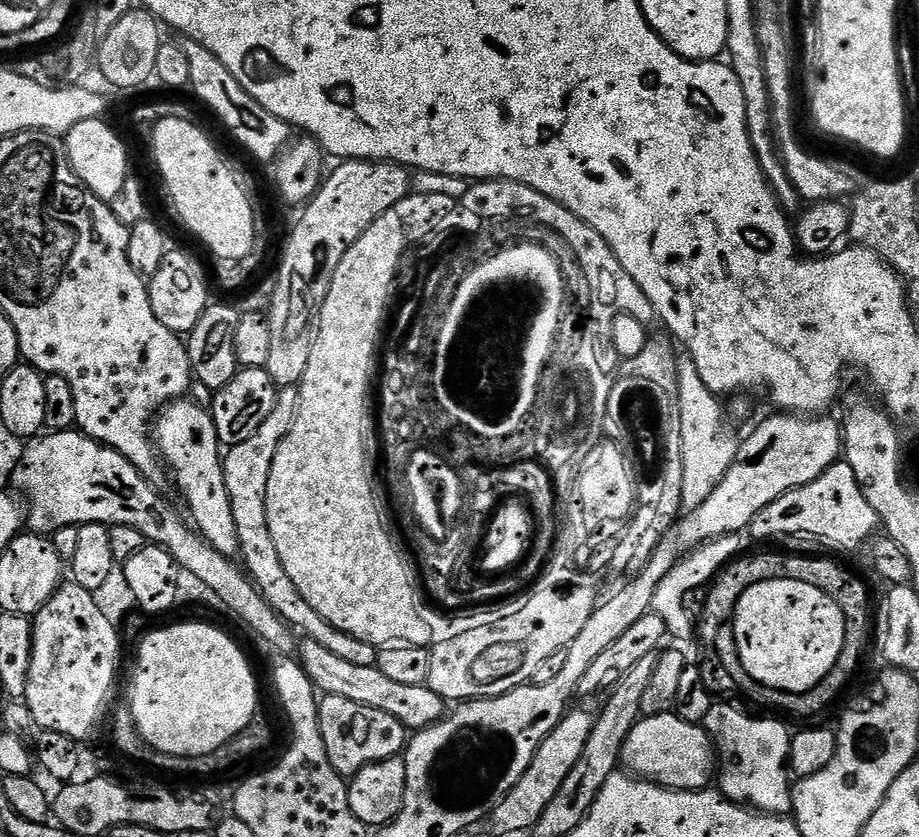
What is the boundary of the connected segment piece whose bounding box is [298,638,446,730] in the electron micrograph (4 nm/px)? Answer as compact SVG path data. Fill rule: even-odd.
M304 638L298 644L298 659L301 668L306 670L310 682L317 693L334 698L350 698L350 702L359 702L361 706L374 706L374 710L386 710L386 714L394 714L398 722L402 722L409 730L428 728L437 724L446 715L446 702L427 684L418 686L402 686L386 678L382 670L370 666L357 666L337 658L326 646L319 642Z

